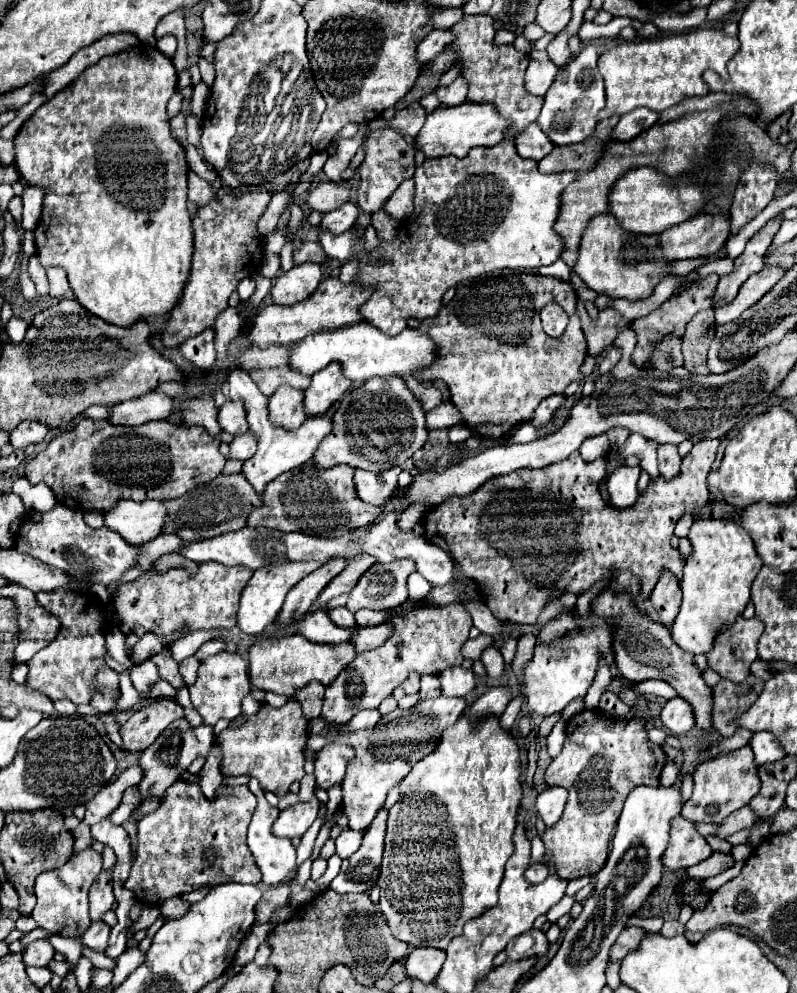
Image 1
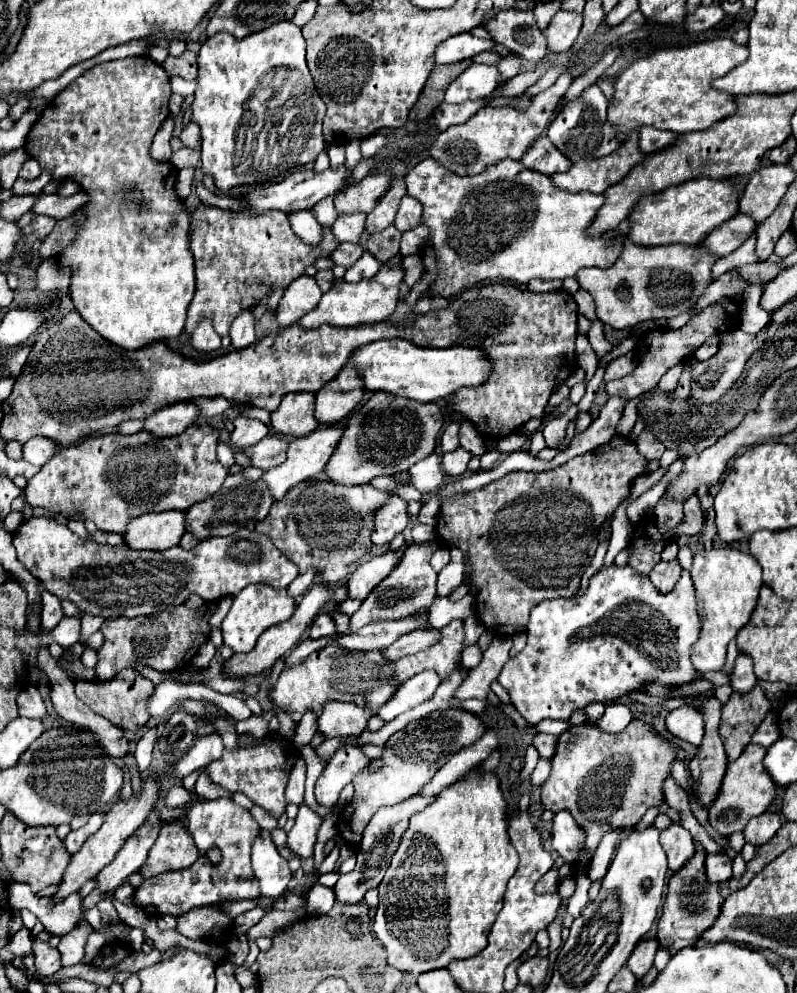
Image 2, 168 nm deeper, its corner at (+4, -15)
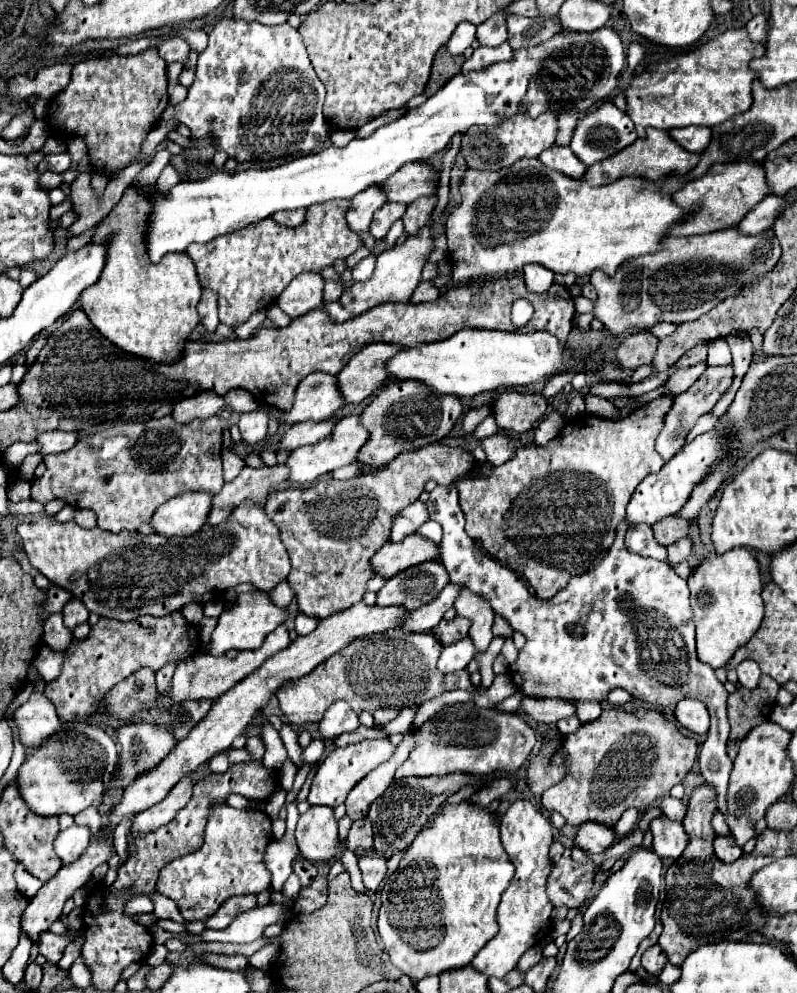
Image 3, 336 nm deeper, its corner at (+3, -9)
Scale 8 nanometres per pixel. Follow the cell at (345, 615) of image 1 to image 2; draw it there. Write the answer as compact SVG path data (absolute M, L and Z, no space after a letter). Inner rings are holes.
M320 613L316 617L316 621L312 623L308 635L310 635L310 639L320 639L320 637L326 637L326 635L332 635L332 633L336 633L336 623L334 623L332 615Z

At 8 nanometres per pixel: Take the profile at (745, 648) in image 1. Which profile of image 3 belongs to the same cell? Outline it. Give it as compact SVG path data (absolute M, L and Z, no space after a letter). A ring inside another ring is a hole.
M743 661L737 665L737 675L739 675L739 683L747 689L755 689L761 677L761 669L757 663L753 661Z

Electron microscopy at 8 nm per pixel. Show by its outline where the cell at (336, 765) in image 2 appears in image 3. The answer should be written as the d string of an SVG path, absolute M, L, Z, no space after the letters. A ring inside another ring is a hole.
M365 739L361 743L343 747L343 749L335 749L329 757L325 757L325 761L319 765L319 771L313 779L311 785L311 793L307 797L307 801L311 805L329 805L329 807L337 807L341 803L345 803L347 793L369 773L373 771L377 765L385 763L391 755L395 753L395 745L389 739Z

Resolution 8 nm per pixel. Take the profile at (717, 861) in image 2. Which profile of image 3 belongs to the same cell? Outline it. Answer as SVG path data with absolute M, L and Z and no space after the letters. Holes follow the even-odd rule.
M715 837L715 855L723 863L733 863L743 855L743 851L737 841L733 841L733 837Z

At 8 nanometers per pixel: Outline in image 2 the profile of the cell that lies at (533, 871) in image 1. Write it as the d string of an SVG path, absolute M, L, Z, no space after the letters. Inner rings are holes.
M550 869L538 883L536 883L538 893L552 893L558 891L558 871Z

